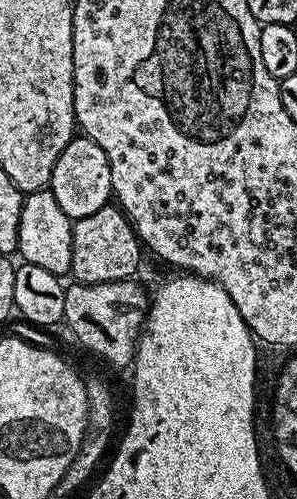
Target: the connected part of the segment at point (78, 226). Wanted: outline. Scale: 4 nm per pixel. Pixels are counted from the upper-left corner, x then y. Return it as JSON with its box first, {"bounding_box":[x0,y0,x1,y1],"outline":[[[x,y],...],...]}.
{"bounding_box":[71,206,142,284],"outline":[[[106,206],[86,214],[72,226],[71,279],[77,284],[101,284],[133,279],[140,264],[142,245],[131,220],[116,206]]]}

